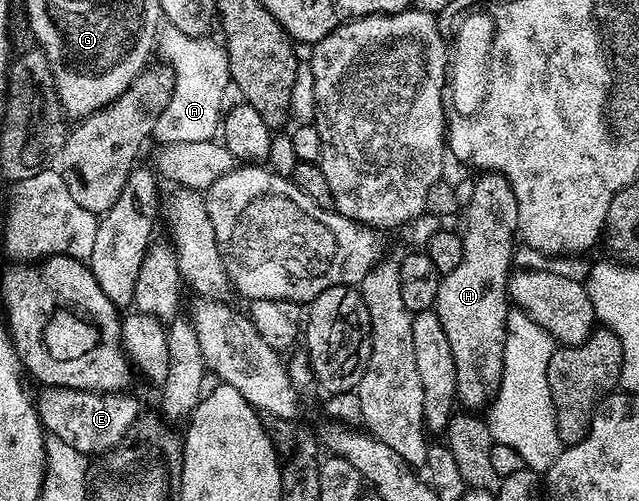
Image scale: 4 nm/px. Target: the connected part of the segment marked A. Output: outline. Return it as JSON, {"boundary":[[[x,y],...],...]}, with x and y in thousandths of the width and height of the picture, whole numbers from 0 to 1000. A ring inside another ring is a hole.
{"boundary":[[[274,56],[258,58],[249,70],[247,100],[257,106],[255,122],[269,134],[272,176],[266,208],[260,208],[238,257],[238,275],[246,285],[329,283],[340,273],[347,251],[344,210],[351,204],[351,178],[360,172],[360,150],[352,94],[329,78]]]}

